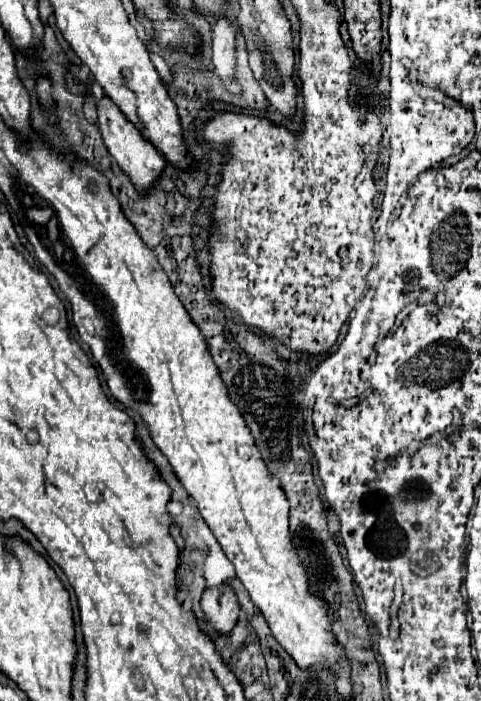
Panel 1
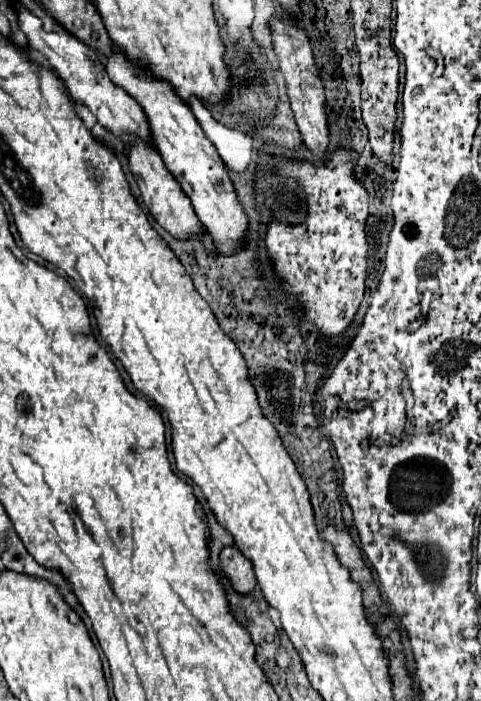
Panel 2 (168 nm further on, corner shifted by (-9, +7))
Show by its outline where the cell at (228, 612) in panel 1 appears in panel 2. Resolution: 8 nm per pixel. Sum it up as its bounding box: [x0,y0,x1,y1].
[219,547,257,595]

